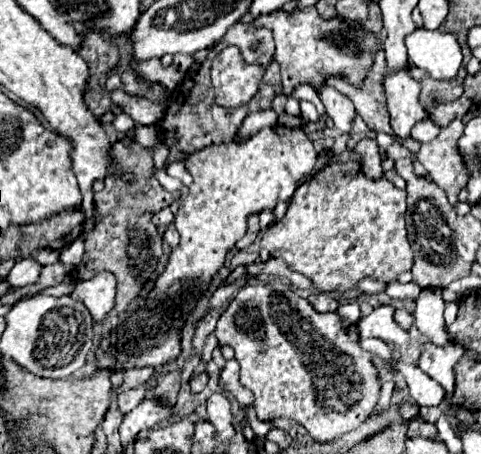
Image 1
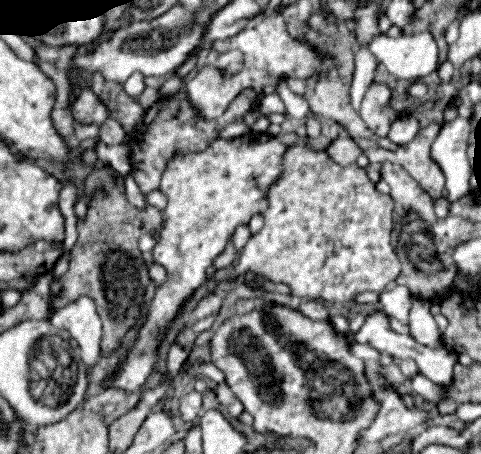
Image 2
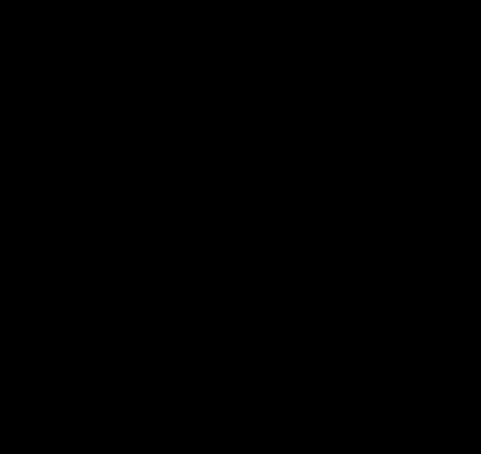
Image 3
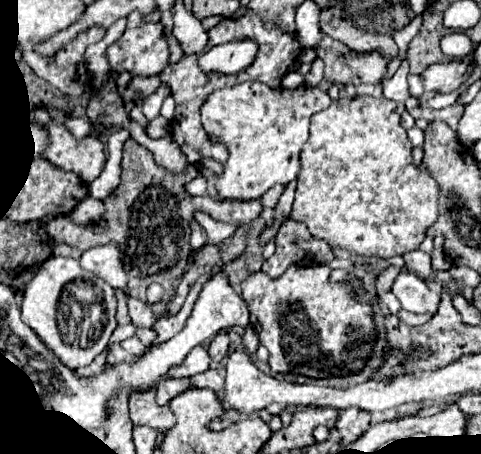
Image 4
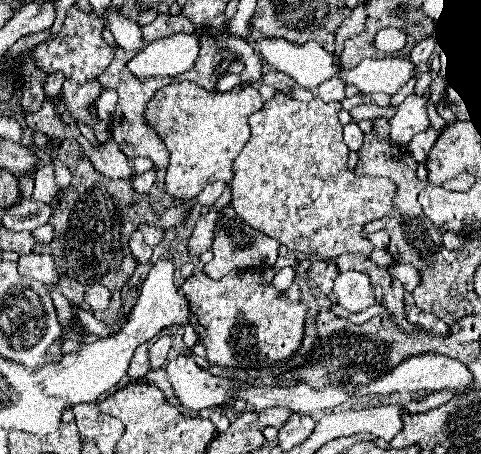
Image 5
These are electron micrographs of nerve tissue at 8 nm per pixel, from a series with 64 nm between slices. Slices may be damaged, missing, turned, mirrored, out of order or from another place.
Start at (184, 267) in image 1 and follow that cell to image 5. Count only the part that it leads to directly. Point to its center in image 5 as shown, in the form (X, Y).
(204, 130)

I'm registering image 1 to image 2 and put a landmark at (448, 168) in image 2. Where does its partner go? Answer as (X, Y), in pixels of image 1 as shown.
(464, 169)

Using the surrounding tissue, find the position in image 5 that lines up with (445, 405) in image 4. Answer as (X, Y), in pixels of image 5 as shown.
(389, 402)

